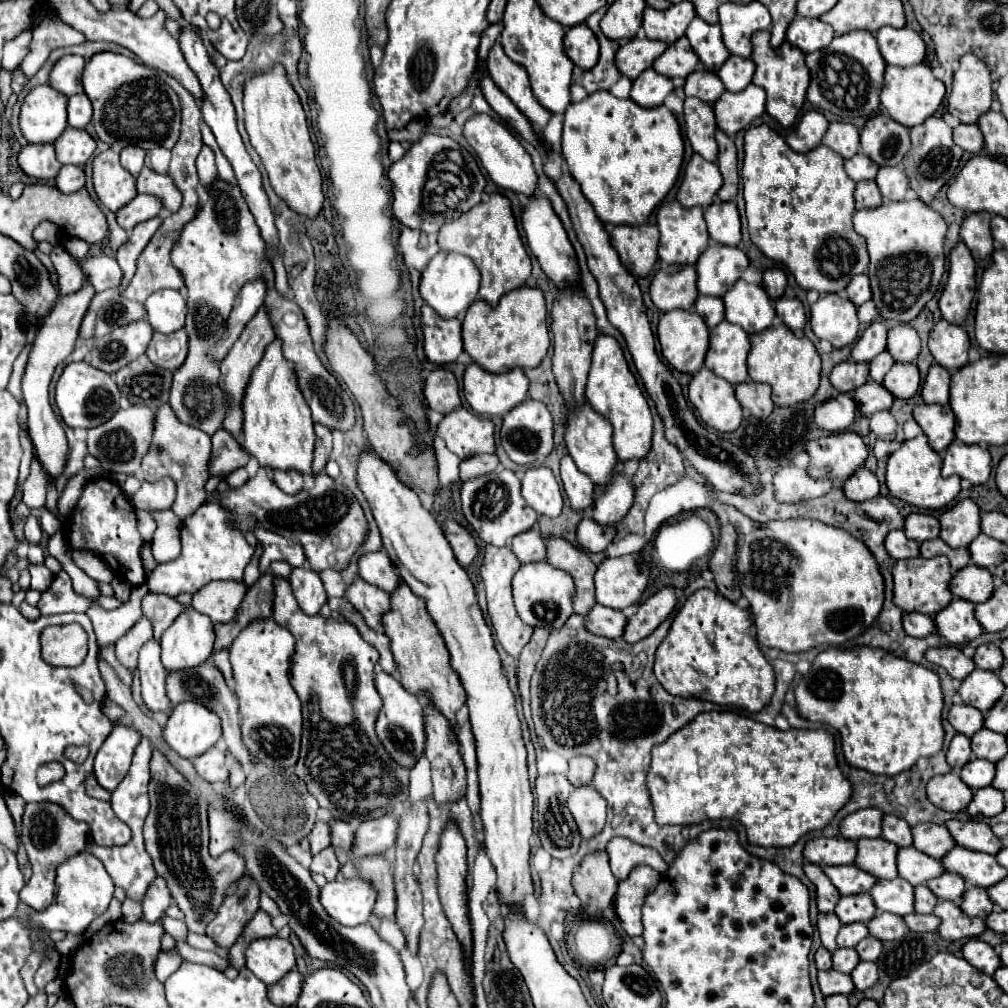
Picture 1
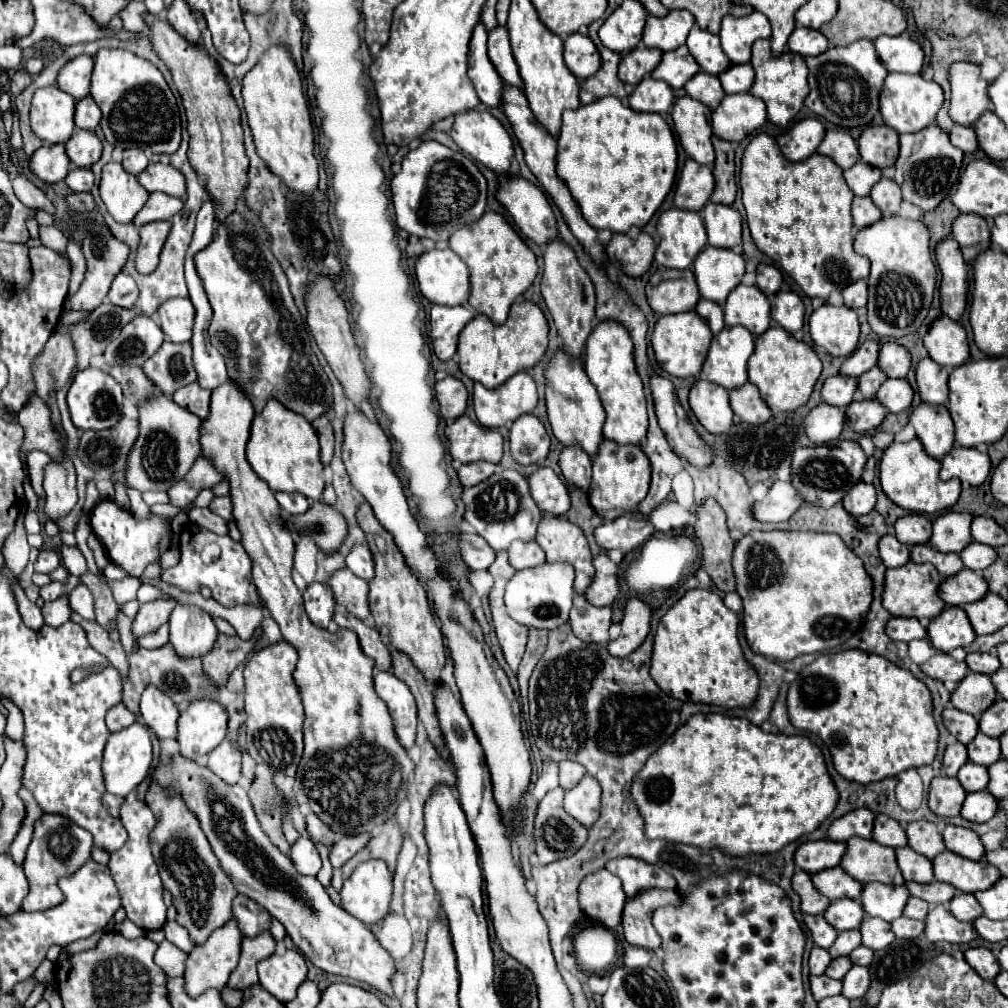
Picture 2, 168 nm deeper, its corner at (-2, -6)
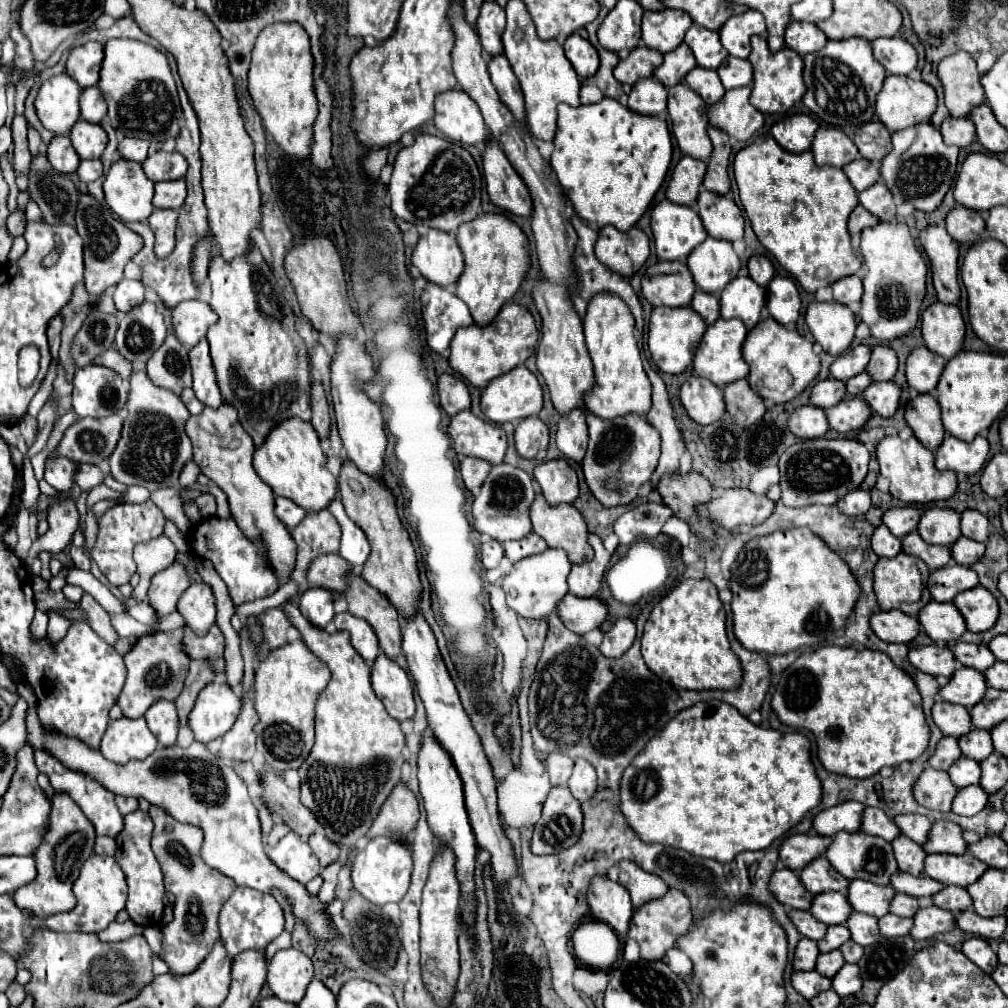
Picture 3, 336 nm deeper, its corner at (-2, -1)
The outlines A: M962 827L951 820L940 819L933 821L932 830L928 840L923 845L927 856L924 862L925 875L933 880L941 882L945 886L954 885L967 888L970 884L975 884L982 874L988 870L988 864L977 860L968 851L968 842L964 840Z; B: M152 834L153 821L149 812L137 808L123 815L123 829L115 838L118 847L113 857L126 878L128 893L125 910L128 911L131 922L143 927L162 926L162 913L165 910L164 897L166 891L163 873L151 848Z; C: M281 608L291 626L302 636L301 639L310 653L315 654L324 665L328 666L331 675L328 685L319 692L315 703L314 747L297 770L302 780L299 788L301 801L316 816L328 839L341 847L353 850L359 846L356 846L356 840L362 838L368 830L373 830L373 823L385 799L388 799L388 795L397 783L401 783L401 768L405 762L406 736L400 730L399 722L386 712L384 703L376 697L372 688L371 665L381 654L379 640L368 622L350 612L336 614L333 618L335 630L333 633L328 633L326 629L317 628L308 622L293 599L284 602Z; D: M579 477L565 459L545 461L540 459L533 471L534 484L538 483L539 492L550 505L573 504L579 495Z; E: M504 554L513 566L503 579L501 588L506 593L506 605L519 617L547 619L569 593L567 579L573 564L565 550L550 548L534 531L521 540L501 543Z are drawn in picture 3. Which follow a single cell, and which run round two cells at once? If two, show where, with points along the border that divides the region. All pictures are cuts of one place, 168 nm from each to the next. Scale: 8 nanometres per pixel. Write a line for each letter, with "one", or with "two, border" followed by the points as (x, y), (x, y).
A: two, border (967, 851), (958, 854), (938, 852), (927, 854)
B: one
C: two, border (335, 630), (345, 629), (348, 632), (351, 646), (370, 665)
D: one
E: two, border (549, 547), (540, 553), (524, 557), (513, 564)

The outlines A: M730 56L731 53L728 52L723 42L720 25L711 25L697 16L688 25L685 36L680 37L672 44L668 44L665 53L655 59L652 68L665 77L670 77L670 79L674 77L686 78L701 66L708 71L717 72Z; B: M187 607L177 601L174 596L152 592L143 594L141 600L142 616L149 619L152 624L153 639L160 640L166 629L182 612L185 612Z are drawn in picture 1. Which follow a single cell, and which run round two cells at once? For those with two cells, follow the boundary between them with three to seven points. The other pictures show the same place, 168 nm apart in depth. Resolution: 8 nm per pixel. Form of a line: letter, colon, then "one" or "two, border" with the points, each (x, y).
A: two, border (685, 35), (692, 50), (701, 65)
B: one

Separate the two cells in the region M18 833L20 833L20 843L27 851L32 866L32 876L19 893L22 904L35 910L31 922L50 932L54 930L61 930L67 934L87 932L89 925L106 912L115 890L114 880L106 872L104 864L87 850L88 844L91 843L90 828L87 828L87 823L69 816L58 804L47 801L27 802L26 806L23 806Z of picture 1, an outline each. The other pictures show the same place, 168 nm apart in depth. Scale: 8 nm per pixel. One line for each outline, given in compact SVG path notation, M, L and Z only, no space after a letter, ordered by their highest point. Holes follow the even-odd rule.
M47 801L27 802L26 806L23 806L18 833L20 833L20 843L27 851L32 866L32 876L19 893L20 901L32 907L35 912L42 912L54 902L57 892L55 877L58 864L65 861L67 857L73 857L87 850L88 844L91 843L90 828L87 828L87 823L84 821L69 816L58 804Z
M88 850L67 857L58 864L55 884L57 892L54 902L42 912L35 912L31 916L31 922L50 932L61 930L67 934L87 932L89 925L106 912L115 890L114 880L106 872L104 864Z

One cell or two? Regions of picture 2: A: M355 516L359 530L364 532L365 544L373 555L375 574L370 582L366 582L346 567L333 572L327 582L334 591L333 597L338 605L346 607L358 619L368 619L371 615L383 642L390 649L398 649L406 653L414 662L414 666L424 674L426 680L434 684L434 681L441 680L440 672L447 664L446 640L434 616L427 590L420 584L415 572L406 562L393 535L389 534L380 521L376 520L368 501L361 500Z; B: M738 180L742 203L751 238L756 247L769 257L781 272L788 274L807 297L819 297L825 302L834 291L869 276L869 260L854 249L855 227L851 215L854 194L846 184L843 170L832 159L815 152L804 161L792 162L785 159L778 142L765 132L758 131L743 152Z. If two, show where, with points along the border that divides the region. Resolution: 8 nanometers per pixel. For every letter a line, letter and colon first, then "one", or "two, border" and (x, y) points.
A: two, border (369, 582), (367, 601), (371, 614)
B: one

